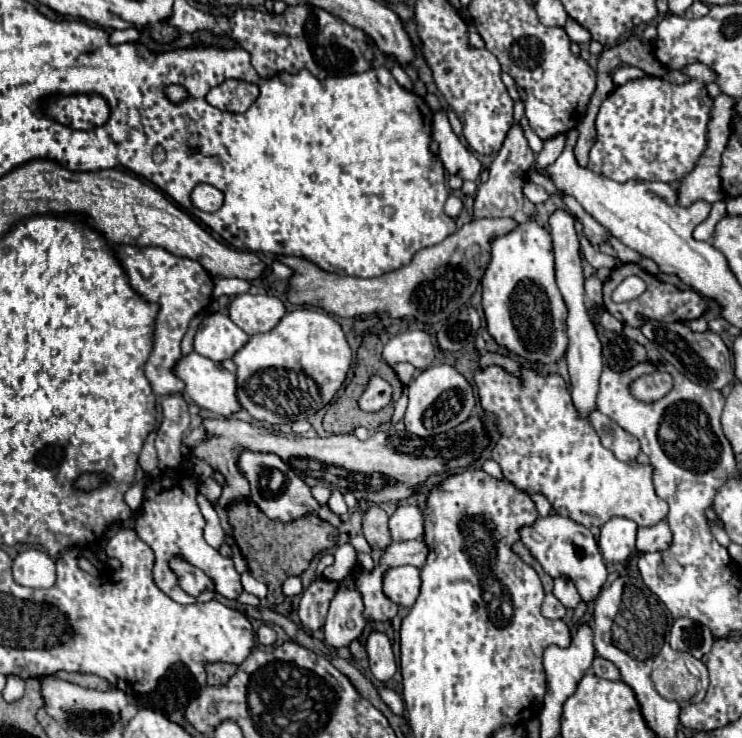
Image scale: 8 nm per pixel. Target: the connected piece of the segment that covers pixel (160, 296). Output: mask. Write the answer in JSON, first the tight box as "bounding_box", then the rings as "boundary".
{"bounding_box":[116,246,214,396],"boundary":[[[120,246],[116,254],[130,276],[132,288],[146,300],[154,300],[160,304],[160,312],[154,328],[154,348],[146,362],[146,378],[152,384],[152,390],[158,396],[168,396],[176,392],[184,392],[184,382],[174,374],[174,366],[180,362],[180,340],[188,330],[190,320],[204,310],[212,302],[214,282],[210,274],[190,258],[180,258],[164,248],[140,248],[140,246]]]}

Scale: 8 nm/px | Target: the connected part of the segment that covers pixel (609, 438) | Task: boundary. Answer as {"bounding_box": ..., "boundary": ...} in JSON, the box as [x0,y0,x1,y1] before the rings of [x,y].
{"bounding_box":[590,412,640,462],"boundary":[[[592,412],[590,422],[592,422],[596,434],[600,436],[602,446],[612,450],[618,460],[624,460],[624,462],[636,460],[636,456],[640,452],[640,442],[636,436],[622,430],[614,420],[610,420],[602,412]]]}

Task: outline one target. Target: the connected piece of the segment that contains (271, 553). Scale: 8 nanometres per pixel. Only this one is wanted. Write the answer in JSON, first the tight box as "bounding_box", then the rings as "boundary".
{"bounding_box":[226,498,338,604],"boundary":[[[248,498],[232,502],[226,508],[226,514],[228,514],[230,526],[234,528],[234,540],[248,564],[248,572],[256,580],[260,580],[268,586],[266,600],[270,604],[280,604],[284,600],[282,582],[288,576],[300,576],[318,552],[328,550],[328,548],[336,546],[336,542],[338,542],[338,528],[334,528],[326,520],[318,518],[316,514],[306,514],[292,522],[276,522],[276,520],[270,520]]]}

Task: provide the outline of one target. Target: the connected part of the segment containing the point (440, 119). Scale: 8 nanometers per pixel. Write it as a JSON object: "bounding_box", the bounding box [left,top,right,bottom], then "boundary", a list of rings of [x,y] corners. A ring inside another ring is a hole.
{"bounding_box":[432,112,482,180],"boundary":[[[446,112],[434,114],[432,124],[432,140],[438,142],[440,160],[444,168],[450,174],[458,174],[462,180],[478,180],[482,164],[480,160],[458,140],[458,136],[452,132]]]}

